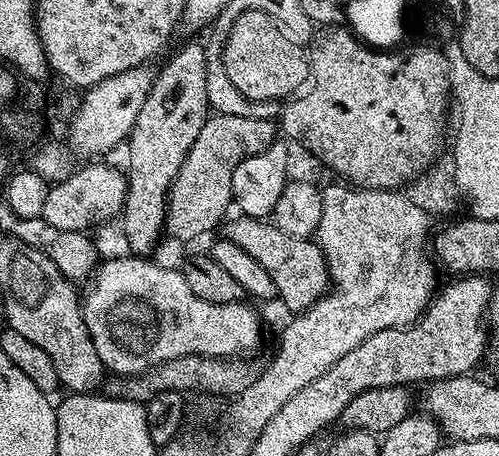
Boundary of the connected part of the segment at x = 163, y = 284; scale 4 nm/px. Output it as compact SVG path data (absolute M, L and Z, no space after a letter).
M126 255L127 257L115 257L112 261L107 261L98 266L96 268L93 276L90 278L89 284L86 286L87 294L84 292L81 297L81 306L83 311L83 322L85 323L85 327L89 331L89 335L93 339L93 347L97 347L97 355L101 355L101 363L103 364L104 370L110 371L112 374L121 376L121 377L134 377L137 373L144 373L146 369L150 369L151 366L156 365L157 363L165 363L169 359L177 359L181 355L193 355L196 353L197 355L201 355L202 357L241 357L244 355L254 354L254 349L258 347L259 340L263 337L263 329L259 326L259 317L254 313L253 310L247 306L247 303L243 301L234 301L233 303L205 303L205 299L197 299L197 295L193 295L193 291L189 291L189 283L185 283L185 279L183 278L182 272L178 268L175 269L166 269L163 265L158 265L157 262L151 261L155 259L148 259L143 255Z

